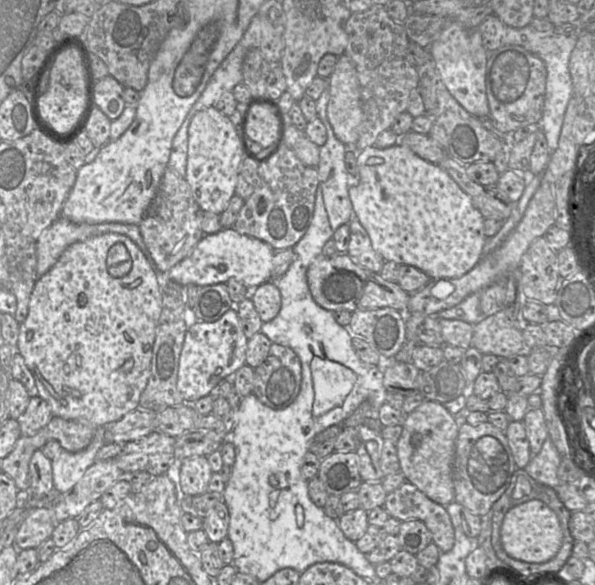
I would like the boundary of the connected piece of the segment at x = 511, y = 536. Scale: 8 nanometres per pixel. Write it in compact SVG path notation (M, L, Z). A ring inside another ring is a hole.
M532 499L507 511L501 525L500 539L503 550L511 558L541 564L557 554L562 545L563 531L556 513L542 501Z

